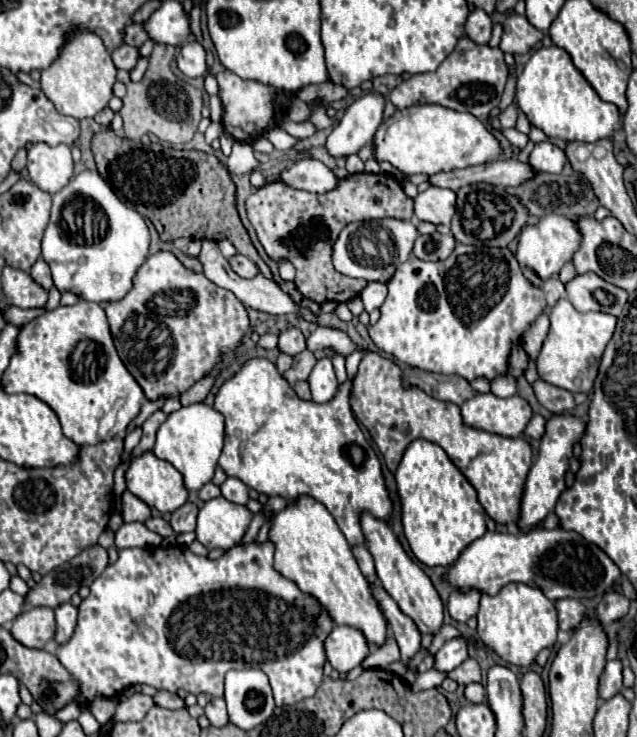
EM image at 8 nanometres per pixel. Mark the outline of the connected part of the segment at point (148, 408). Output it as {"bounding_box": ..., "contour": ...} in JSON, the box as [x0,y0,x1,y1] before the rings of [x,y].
{"bounding_box":[126,398,165,434],"contour":[[[159,398],[156,401],[147,401],[142,405],[140,413],[138,416],[129,424],[126,434],[130,433],[134,428],[142,426],[145,420],[151,416],[157,410],[160,410],[165,402],[165,398]]]}

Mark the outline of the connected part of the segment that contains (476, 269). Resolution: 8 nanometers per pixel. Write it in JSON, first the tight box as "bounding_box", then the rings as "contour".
{"bounding_box":[369,244,547,382],"contour":[[[457,244],[455,252],[443,262],[423,262],[411,256],[407,262],[399,264],[387,286],[389,296],[379,308],[381,318],[369,328],[373,342],[409,366],[427,372],[457,374],[469,382],[479,376],[493,380],[505,374],[513,344],[547,306],[543,292],[525,280],[513,252],[507,248],[479,250],[475,246]]]}

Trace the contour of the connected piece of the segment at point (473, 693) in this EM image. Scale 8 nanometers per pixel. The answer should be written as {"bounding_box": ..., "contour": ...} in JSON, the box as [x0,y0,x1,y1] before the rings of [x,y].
{"bounding_box":[465,684,485,702],"contour":[[[467,684],[467,688],[465,688],[465,696],[467,696],[467,700],[469,702],[483,702],[483,698],[485,698],[485,688],[481,686],[481,684]]]}

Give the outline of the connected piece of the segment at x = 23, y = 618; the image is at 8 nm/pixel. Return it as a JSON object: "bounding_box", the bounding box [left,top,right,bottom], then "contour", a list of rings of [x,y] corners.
{"bounding_box":[11,608,55,648],"contour":[[[29,608],[21,612],[11,626],[11,634],[27,648],[45,648],[55,634],[55,618],[51,608]]]}

